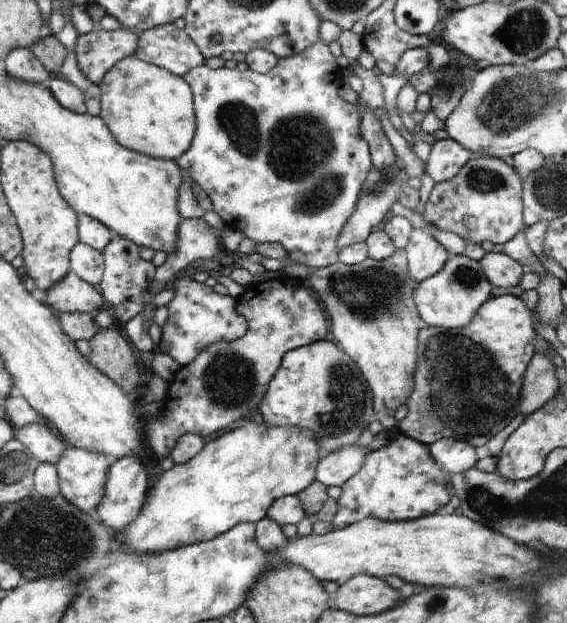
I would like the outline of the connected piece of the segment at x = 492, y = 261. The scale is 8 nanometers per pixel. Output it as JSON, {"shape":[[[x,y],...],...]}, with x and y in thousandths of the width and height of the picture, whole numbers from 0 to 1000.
{"shape":[[[857,404],[848,416],[855,443],[880,462],[914,459],[926,437],[922,425],[903,416],[892,404]]]}

